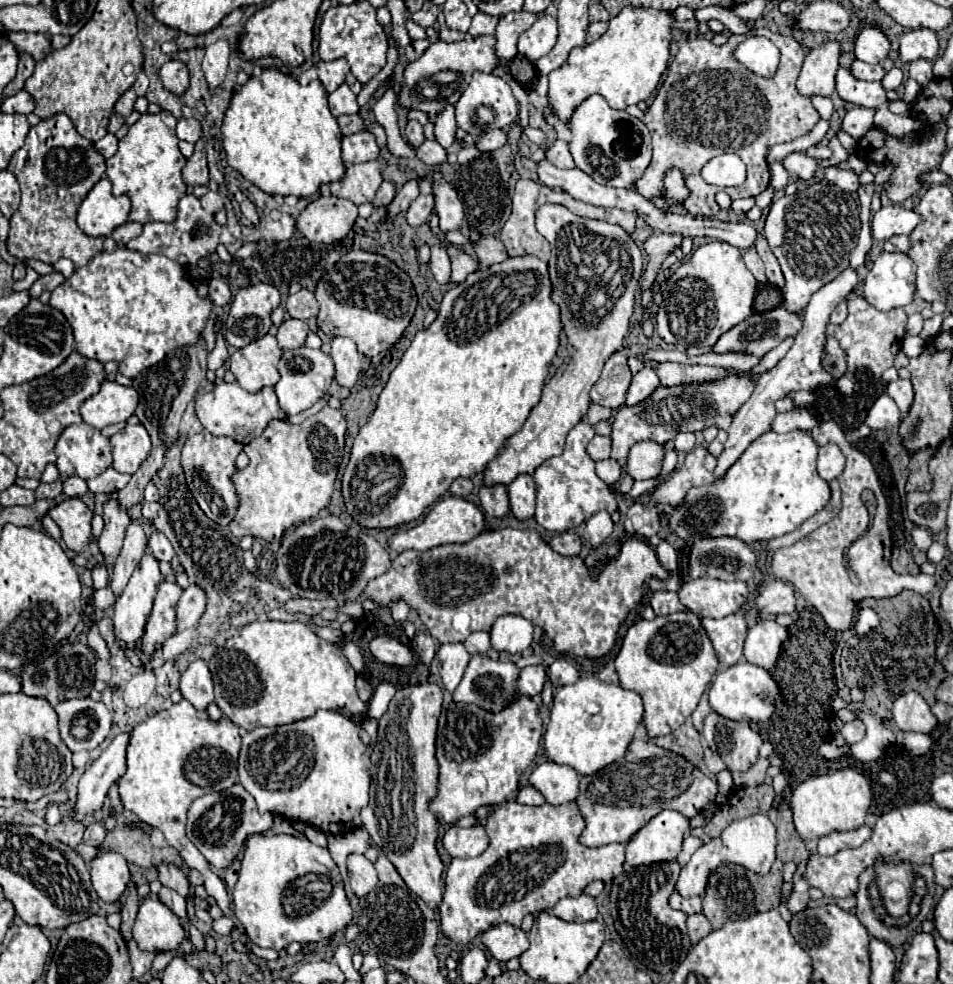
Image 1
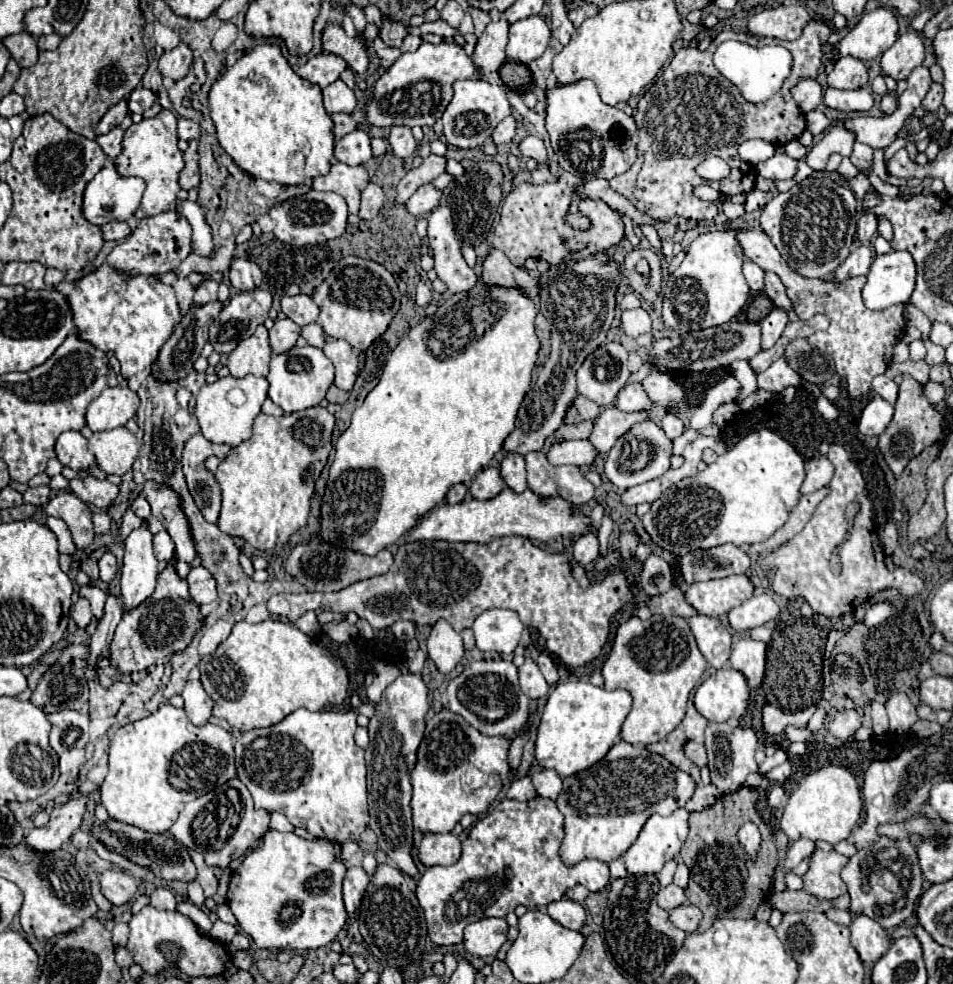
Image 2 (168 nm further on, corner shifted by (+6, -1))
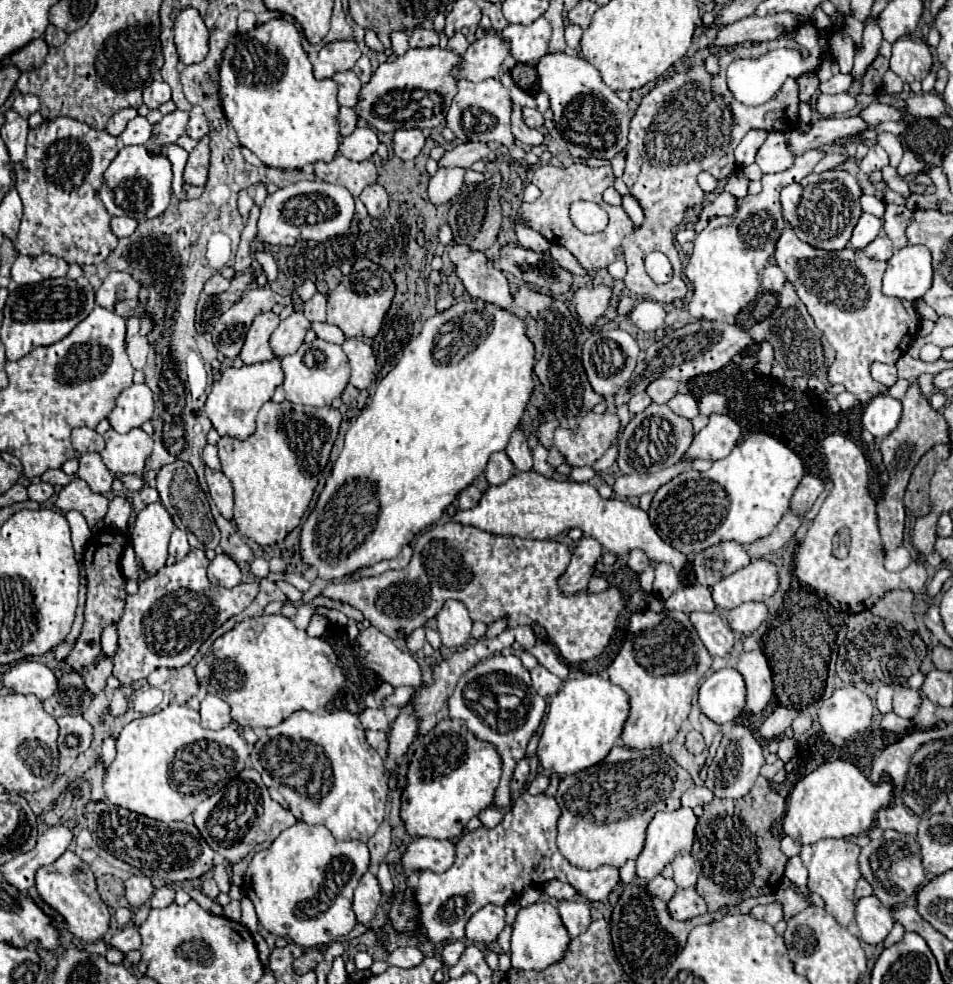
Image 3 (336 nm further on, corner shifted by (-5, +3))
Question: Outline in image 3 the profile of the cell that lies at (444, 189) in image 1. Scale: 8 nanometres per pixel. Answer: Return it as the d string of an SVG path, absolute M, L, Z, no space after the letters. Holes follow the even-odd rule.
M456 244L450 250L450 260L456 266L456 274L462 280L466 292L474 300L484 300L502 308L512 306L512 292L508 278L502 270L494 268L484 252L472 252L468 246Z

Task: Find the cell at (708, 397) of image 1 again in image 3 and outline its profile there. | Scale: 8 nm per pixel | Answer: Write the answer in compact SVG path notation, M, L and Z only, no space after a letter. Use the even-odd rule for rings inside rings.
M588 412L576 430L556 428L554 446L564 456L564 462L568 466L592 466L610 448L618 430L620 418L616 412Z

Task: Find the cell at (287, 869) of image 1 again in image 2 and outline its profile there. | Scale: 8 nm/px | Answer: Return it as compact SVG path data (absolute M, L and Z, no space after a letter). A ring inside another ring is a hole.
M269 830L261 844L253 848L241 866L233 872L227 892L227 906L235 914L243 932L247 932L257 948L267 950L311 950L327 946L347 924L347 912L341 898L341 882L345 864L335 860L335 846L329 840L303 840L297 834Z

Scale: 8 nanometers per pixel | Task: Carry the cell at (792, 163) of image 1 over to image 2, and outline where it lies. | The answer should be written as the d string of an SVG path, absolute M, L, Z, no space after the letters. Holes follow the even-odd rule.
M785 152L781 154L775 154L773 158L765 160L765 162L759 162L755 166L757 174L763 176L763 178L779 178L779 180L789 180L797 174L797 162L795 158L787 156Z

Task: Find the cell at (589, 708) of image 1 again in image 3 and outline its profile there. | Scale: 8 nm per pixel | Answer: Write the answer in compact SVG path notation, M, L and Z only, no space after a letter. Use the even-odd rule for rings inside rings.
M607 670L597 674L579 672L578 678L567 678L562 690L558 690L548 704L544 730L538 740L538 760L542 768L566 776L598 764L618 742L628 712L628 694L610 682Z

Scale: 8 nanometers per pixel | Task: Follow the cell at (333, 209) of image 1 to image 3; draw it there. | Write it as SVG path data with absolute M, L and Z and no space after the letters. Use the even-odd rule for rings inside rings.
M302 180L278 188L268 194L258 218L258 234L256 238L262 244L272 246L294 246L296 242L314 240L324 242L338 234L344 234L354 216L354 196L336 184L328 184L322 180Z

